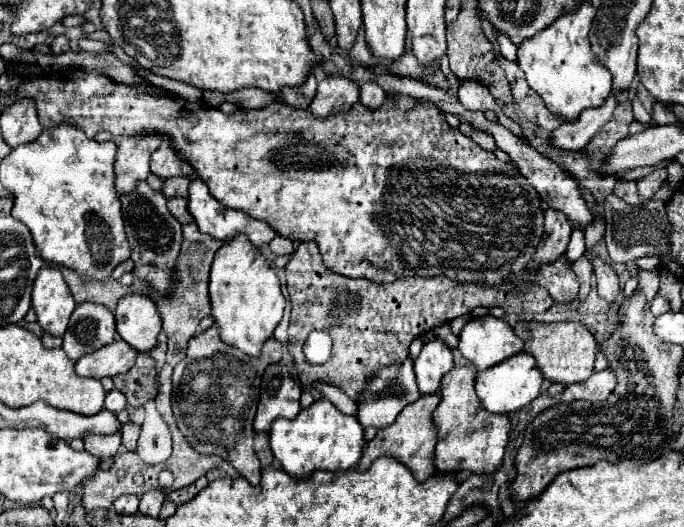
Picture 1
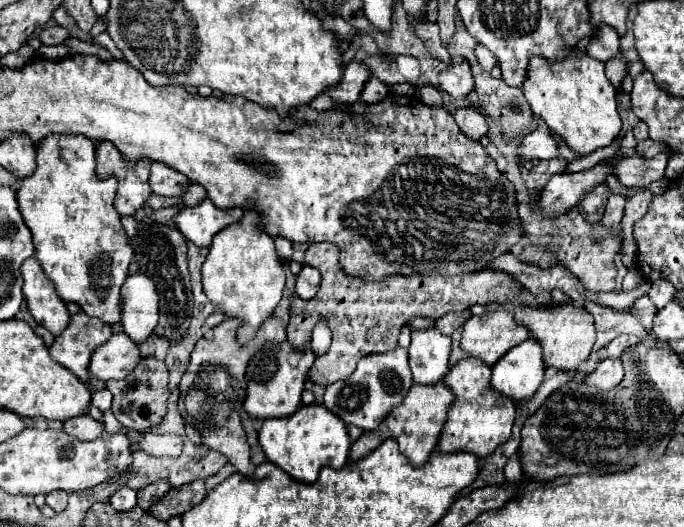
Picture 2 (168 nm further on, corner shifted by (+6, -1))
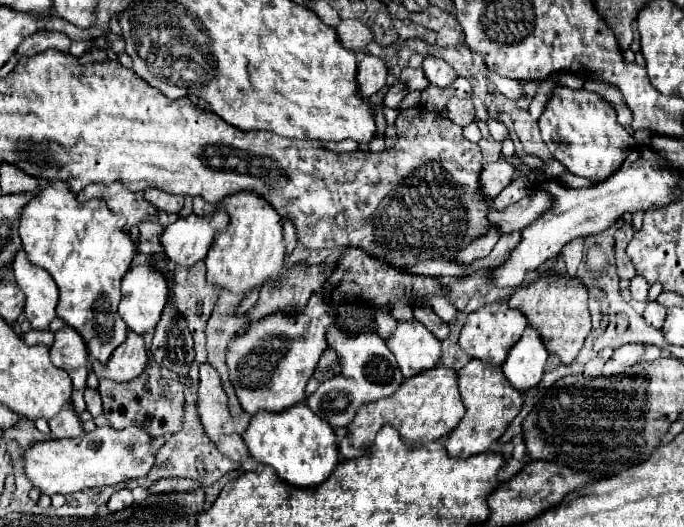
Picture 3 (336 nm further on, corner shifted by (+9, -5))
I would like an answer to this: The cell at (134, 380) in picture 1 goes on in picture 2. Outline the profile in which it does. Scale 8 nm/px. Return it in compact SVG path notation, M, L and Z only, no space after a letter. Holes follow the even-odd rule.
M154 356L142 358L140 364L128 378L124 380L110 380L106 382L106 388L112 392L112 412L116 420L126 428L134 432L144 432L162 422L168 410L168 370L166 364Z

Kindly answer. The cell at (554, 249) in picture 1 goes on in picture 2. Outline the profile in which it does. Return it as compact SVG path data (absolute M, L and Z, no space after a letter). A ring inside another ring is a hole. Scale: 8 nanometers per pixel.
M328 242L322 244L310 244L306 250L306 264L314 266L322 274L322 286L312 300L302 300L298 296L292 298L290 306L290 322L288 322L288 342L292 342L294 348L302 348L310 342L312 328L318 320L326 320L328 328L332 332L332 344L328 352L312 364L308 378L316 384L328 386L338 380L348 378L354 370L360 358L382 352L382 350L394 350L398 348L398 332L404 324L408 324L414 316L426 316L426 318L440 318L448 312L462 312L474 304L490 304L490 302L506 302L520 296L522 286L504 272L484 270L476 274L456 274L456 276L444 276L444 274L410 274L400 276L392 274L384 280L370 282L364 278L352 278L346 276L340 262L336 260L336 252L340 248L332 246Z

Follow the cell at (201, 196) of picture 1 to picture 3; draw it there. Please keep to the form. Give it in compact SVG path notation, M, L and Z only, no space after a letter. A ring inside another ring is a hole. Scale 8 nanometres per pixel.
M217 212L213 216L189 214L187 218L179 218L169 224L159 238L169 260L183 266L193 266L195 262L205 260L215 234L223 232L227 226L227 212Z

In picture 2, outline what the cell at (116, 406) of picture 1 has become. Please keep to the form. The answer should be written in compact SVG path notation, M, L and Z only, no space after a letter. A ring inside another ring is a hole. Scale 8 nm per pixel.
M106 388L104 390L94 390L92 392L92 406L100 408L102 412L110 410L110 406L112 406L112 394Z

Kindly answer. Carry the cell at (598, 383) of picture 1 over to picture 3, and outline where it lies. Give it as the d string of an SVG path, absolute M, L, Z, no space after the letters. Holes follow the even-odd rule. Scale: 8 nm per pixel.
M625 344L613 352L613 356L605 362L603 376L611 378L617 374L623 374L629 366L643 360L643 348L639 344Z

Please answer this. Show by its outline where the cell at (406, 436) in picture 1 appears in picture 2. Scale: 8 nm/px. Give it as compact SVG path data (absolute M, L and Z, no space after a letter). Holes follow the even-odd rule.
M436 382L436 386L412 386L410 394L404 396L404 402L400 406L396 406L396 410L392 410L392 414L388 414L388 418L384 418L384 422L372 430L372 432L364 432L350 448L350 460L356 462L360 458L364 458L366 454L370 454L374 448L378 448L386 438L396 438L400 444L400 452L412 462L412 466L422 466L426 464L428 456L432 454L432 450L438 444L440 432L442 432L442 424L446 422L448 416L448 406L454 402L454 394L450 392L450 388L444 382Z

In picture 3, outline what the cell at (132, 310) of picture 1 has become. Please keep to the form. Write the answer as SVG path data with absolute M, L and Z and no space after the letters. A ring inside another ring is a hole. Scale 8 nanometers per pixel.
M149 264L133 266L121 282L119 316L129 330L145 334L159 322L161 310L169 298L169 288L163 274L157 274Z

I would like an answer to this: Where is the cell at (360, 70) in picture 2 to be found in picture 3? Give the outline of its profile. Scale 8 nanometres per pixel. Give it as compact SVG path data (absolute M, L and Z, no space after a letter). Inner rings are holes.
M365 56L357 66L357 88L361 98L373 96L387 84L387 68L385 62L377 56Z

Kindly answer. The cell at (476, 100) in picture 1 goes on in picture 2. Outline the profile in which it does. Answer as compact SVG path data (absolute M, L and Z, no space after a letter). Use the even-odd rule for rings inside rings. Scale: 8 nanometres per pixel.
M468 62L448 66L446 70L440 72L438 80L440 80L440 88L454 98L468 96L468 92L474 88L474 78L472 78Z

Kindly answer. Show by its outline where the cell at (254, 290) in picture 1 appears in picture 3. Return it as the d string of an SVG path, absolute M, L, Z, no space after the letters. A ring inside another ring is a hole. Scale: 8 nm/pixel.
M231 194L223 200L225 212L231 214L231 224L225 232L217 234L205 264L207 264L207 282L229 290L233 294L247 296L251 290L275 282L285 270L285 244L281 216L261 198L259 194Z

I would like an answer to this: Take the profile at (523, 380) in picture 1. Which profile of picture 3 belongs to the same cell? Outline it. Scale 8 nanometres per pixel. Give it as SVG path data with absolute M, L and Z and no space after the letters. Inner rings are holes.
M527 326L525 334L509 350L509 356L501 366L507 382L521 394L535 388L543 376L543 366L547 362L547 356L549 354L539 334L531 326Z

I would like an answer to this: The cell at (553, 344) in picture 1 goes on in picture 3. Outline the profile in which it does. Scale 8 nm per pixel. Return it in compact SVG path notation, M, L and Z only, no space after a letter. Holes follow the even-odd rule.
M537 276L535 282L531 282L531 284L525 286L525 288L519 288L519 290L511 296L509 304L513 304L513 308L521 310L521 312L527 316L527 322L541 334L541 340L543 340L547 352L559 356L561 364L571 364L571 362L577 358L577 354L579 354L579 350L583 348L585 338L587 338L589 330L591 330L591 318L589 318L589 310L587 310L587 290L585 290L585 286L583 286L577 278Z

